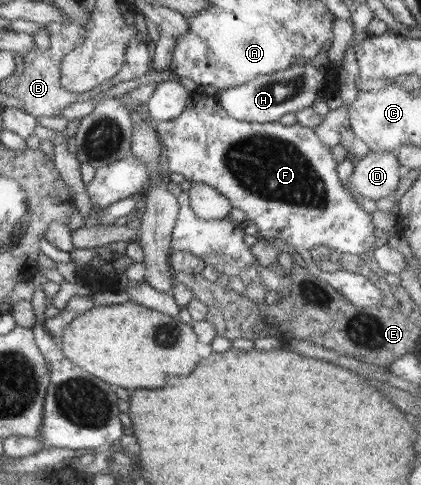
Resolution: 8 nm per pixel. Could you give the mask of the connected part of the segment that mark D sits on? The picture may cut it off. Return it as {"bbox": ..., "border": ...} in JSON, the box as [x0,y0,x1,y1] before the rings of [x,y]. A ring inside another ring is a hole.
{"bbox":[347,151,403,200],"border":[[[370,151],[366,156],[355,161],[354,170],[347,180],[347,189],[356,198],[380,200],[390,198],[398,190],[403,168],[397,159],[396,152]]]}

